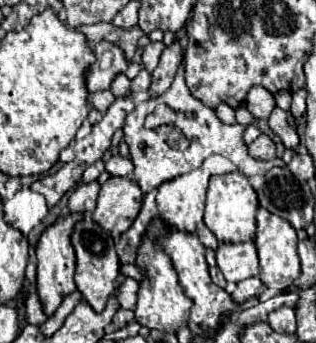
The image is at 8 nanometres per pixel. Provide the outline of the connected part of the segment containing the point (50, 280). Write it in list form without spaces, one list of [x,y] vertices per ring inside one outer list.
[[[83,213],[65,215],[61,221],[49,225],[39,237],[39,243],[37,243],[37,293],[39,293],[39,299],[41,299],[47,315],[53,315],[53,311],[59,307],[61,299],[67,293],[73,293],[77,289],[75,281],[73,281],[75,251],[71,245],[71,233],[73,233],[75,225],[79,221],[83,221],[83,217],[85,217]]]

